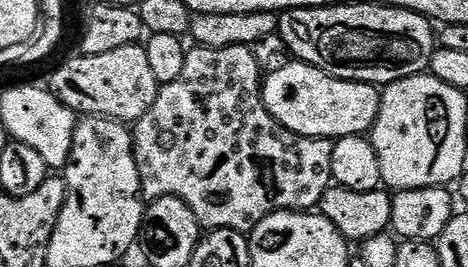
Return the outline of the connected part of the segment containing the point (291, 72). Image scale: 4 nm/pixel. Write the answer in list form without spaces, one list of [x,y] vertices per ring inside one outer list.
[[[292,59],[290,63],[273,69],[268,76],[266,73],[262,81],[265,106],[281,126],[302,136],[332,142],[346,136],[362,136],[375,127],[381,95],[376,85],[330,76],[302,60]]]

